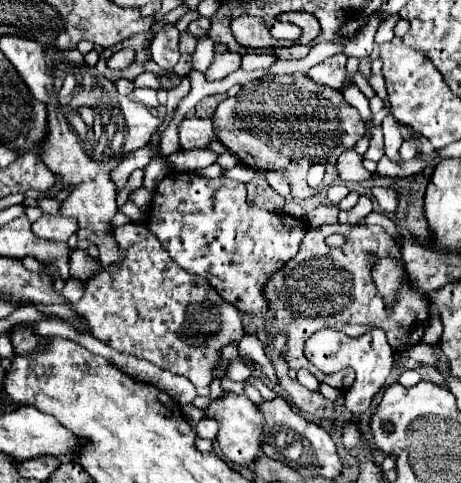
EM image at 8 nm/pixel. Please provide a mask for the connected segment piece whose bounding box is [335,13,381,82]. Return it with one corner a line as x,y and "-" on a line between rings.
375,13
375,15
371,15
371,17
365,21
365,25
363,25
357,33
353,33
353,35
349,35
349,37
339,37
339,39
335,39
335,45
341,47
341,53
345,53
345,55
349,55
349,57
359,57
358,71
367,82
369,82
369,79
373,75
371,71
372,60
369,59
369,53
371,53
371,49
373,49
375,31
377,31
377,27
379,27
379,23
381,23
379,19
381,19
381,15

